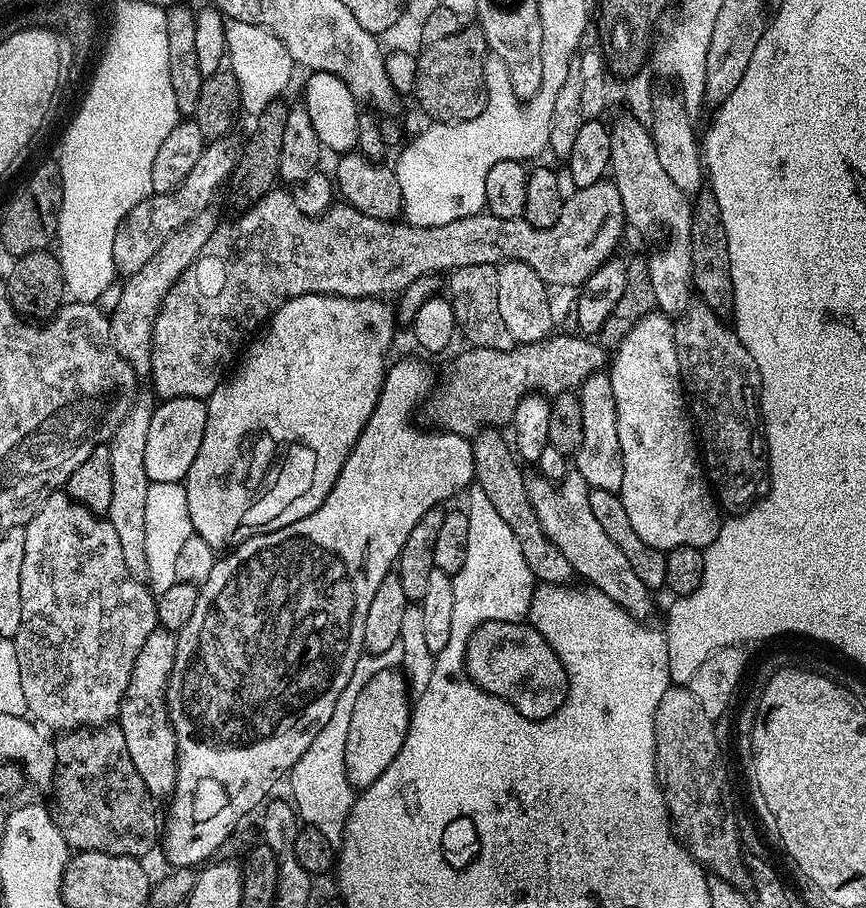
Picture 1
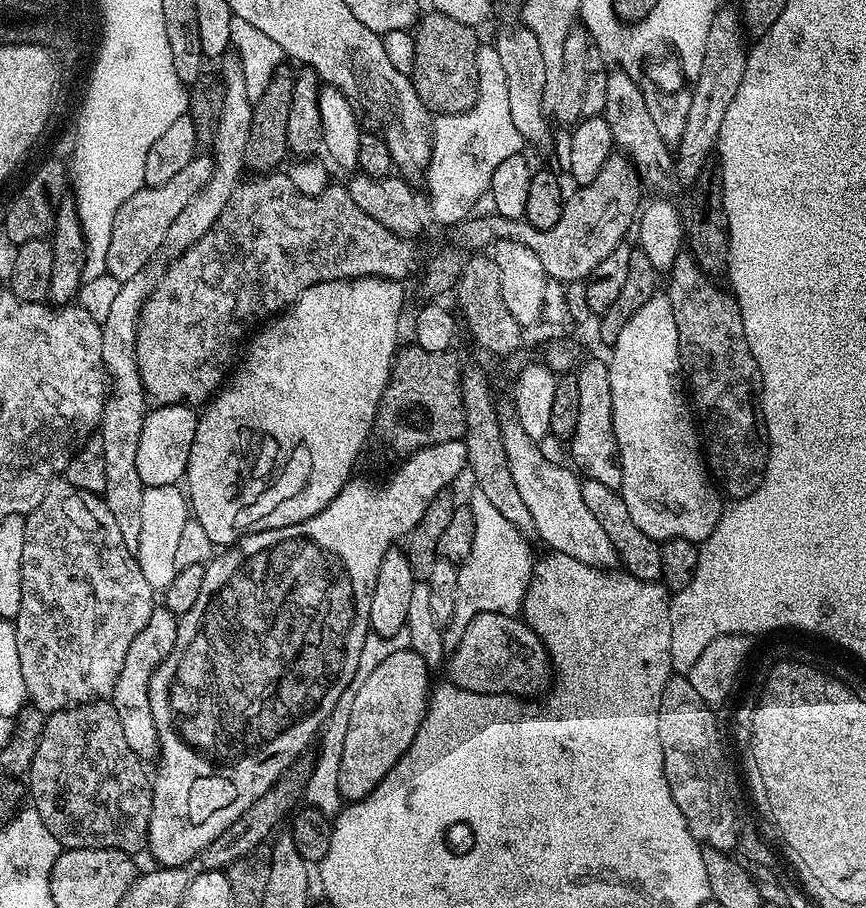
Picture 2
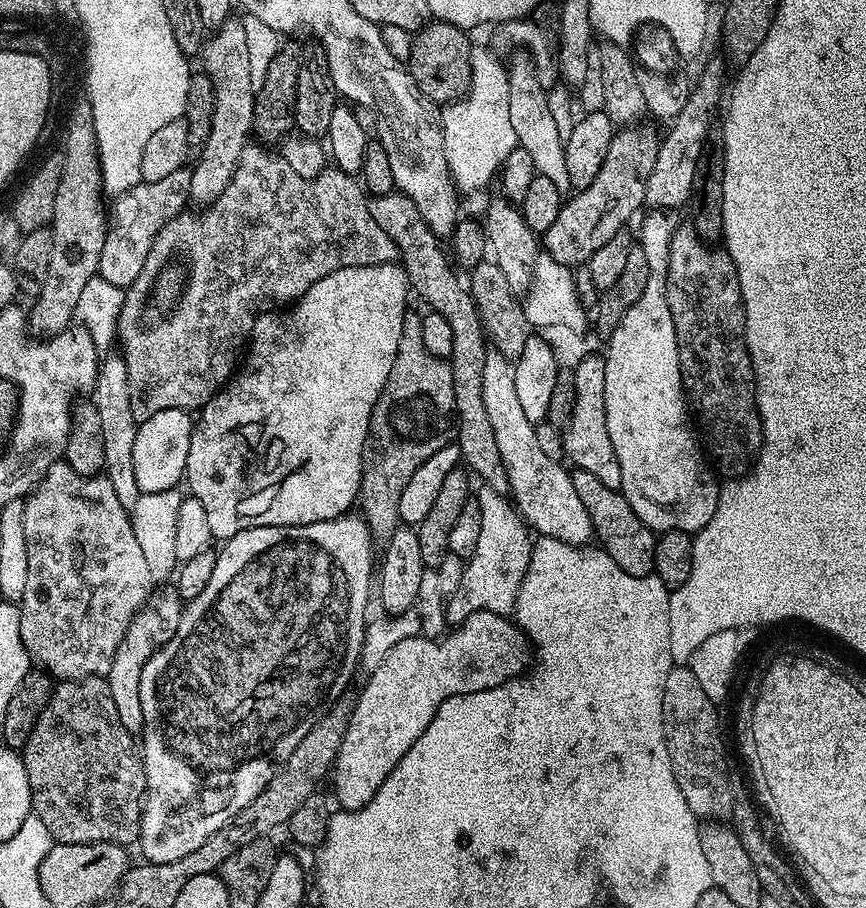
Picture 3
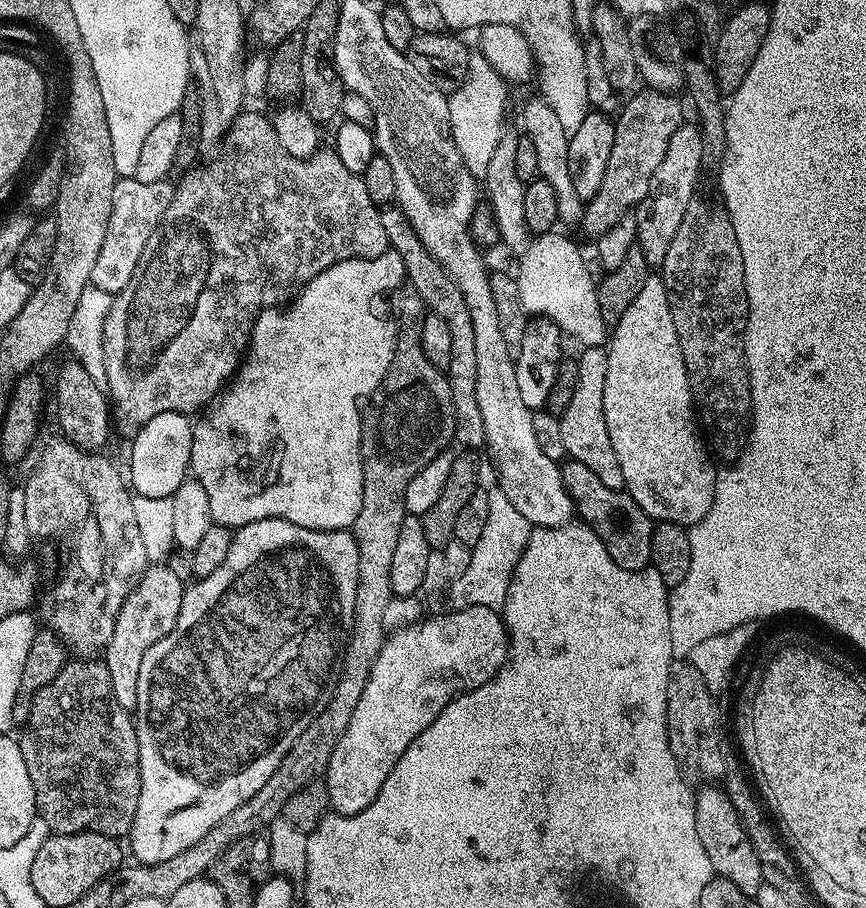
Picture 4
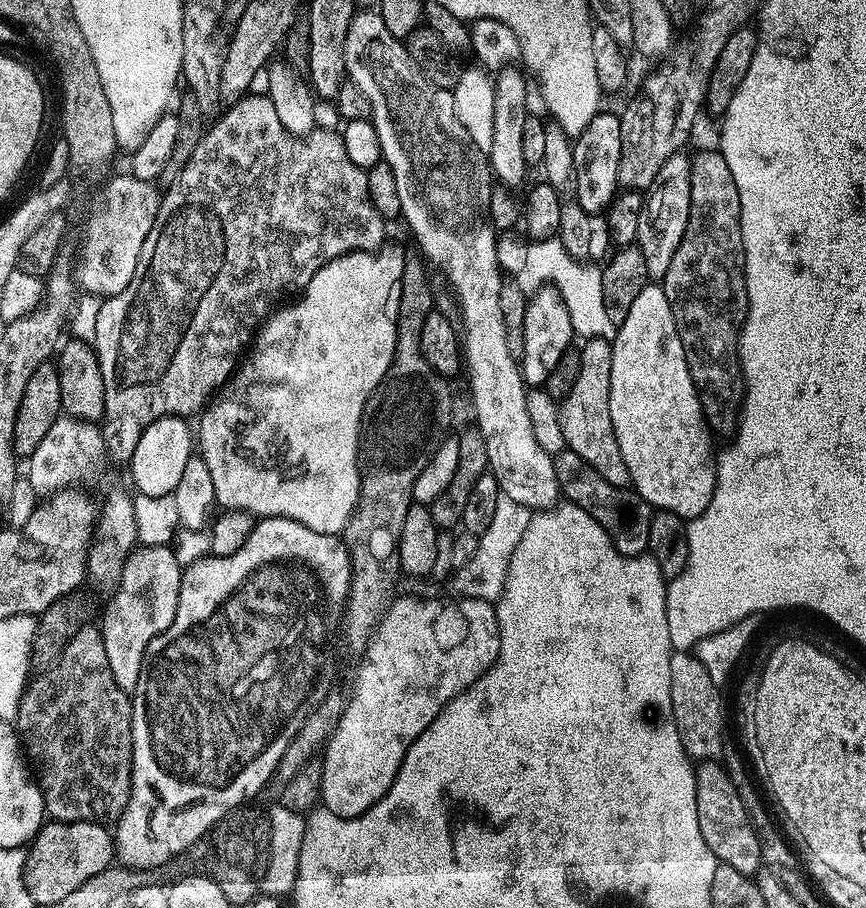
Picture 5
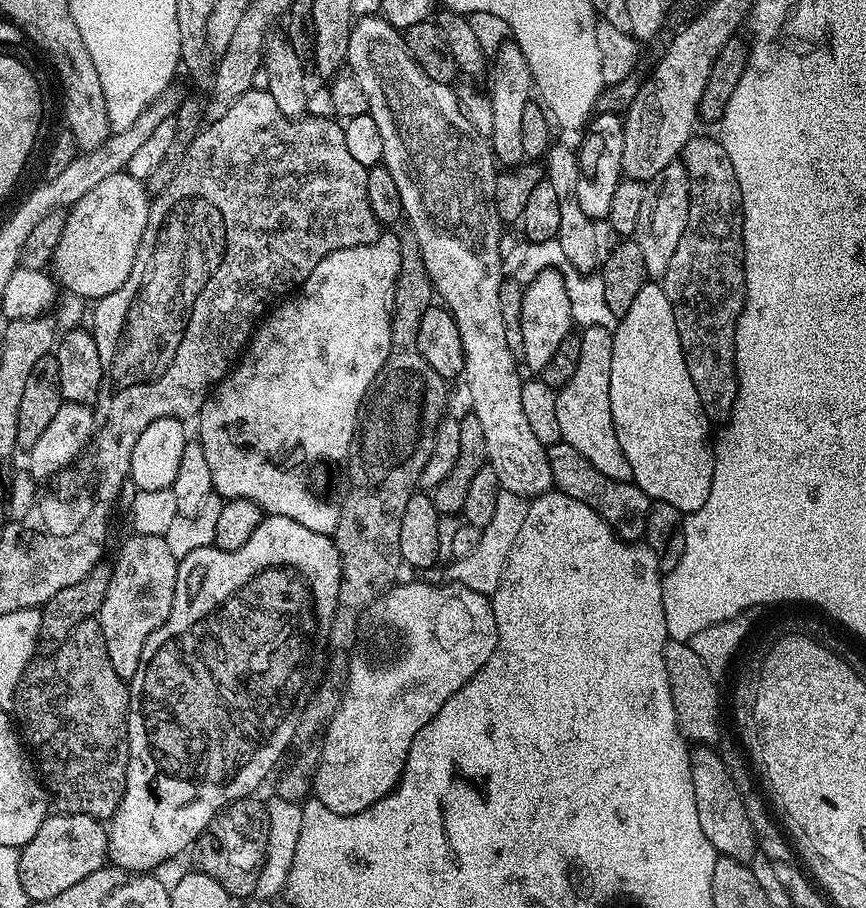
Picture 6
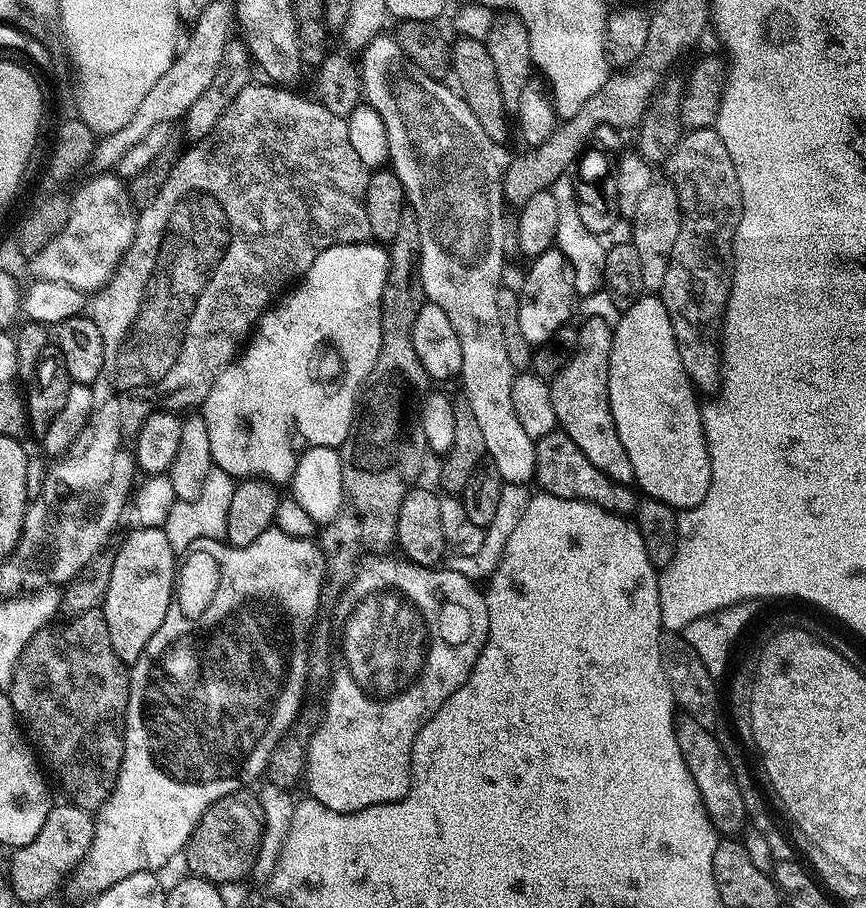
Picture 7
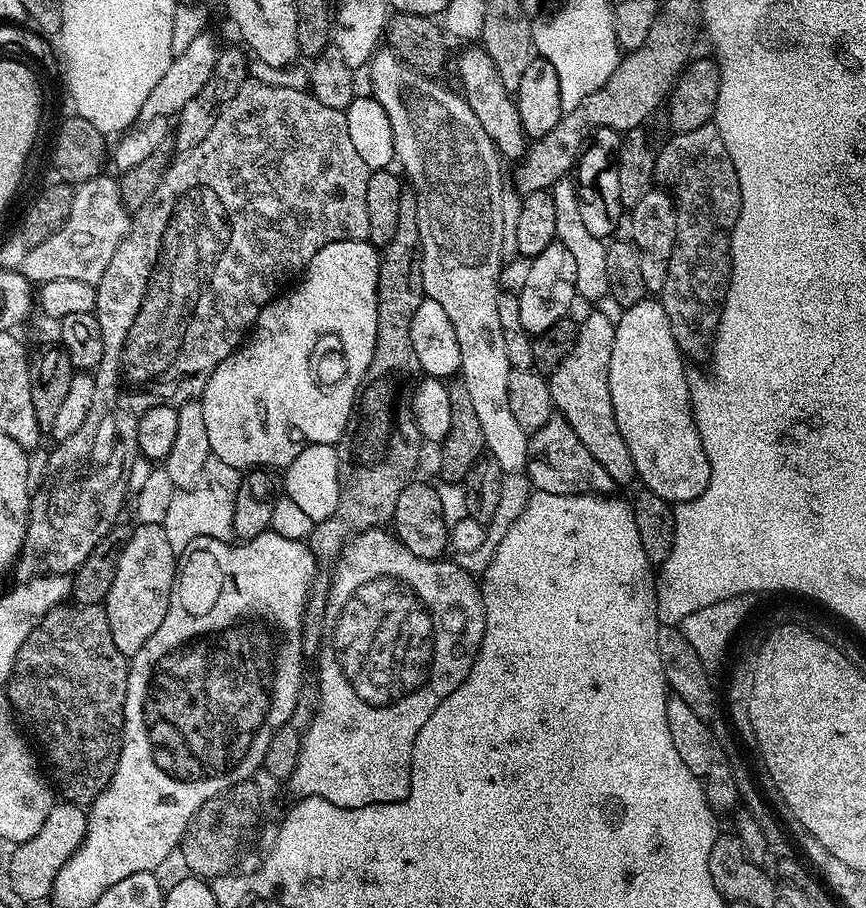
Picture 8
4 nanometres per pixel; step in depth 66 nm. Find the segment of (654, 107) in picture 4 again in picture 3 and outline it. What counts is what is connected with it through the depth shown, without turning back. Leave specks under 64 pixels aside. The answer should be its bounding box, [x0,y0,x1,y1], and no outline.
[542,126,661,265]

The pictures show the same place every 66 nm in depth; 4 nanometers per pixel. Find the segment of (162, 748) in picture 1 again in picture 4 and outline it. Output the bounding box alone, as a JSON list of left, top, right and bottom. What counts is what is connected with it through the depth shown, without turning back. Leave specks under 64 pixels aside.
[102,562,186,713]

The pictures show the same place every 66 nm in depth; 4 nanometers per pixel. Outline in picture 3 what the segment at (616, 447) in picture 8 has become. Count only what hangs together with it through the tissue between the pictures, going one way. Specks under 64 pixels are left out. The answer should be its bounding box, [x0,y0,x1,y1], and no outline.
[563,354,622,488]

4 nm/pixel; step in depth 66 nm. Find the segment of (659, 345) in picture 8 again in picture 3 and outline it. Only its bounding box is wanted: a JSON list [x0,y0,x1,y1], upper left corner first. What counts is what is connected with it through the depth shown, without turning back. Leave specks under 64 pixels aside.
[606,208,721,534]

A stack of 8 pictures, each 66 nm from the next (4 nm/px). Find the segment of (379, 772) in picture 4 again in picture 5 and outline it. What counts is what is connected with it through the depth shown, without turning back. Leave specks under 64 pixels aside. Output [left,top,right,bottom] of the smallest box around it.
[320,598,500,818]

